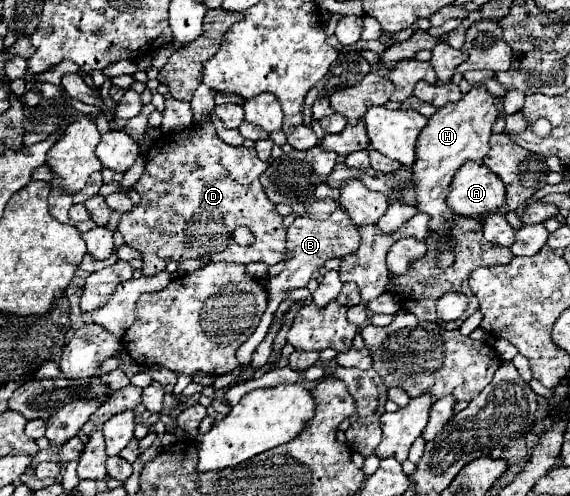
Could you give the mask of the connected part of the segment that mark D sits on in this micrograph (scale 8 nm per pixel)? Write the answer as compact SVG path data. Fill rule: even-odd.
M210 119L204 129L188 127L154 141L146 159L146 171L134 183L134 189L140 193L142 203L136 205L132 211L124 213L118 221L118 231L124 235L124 241L142 253L142 273L150 277L160 273L168 261L184 259L226 261L242 265L256 261L274 265L286 259L286 229L282 229L282 217L274 211L276 207L268 201L258 181L266 167L268 163L258 159L256 149L232 147L220 141L214 133L214 127L210 125ZM242 225L252 231L252 245L240 247L234 241L234 229Z

